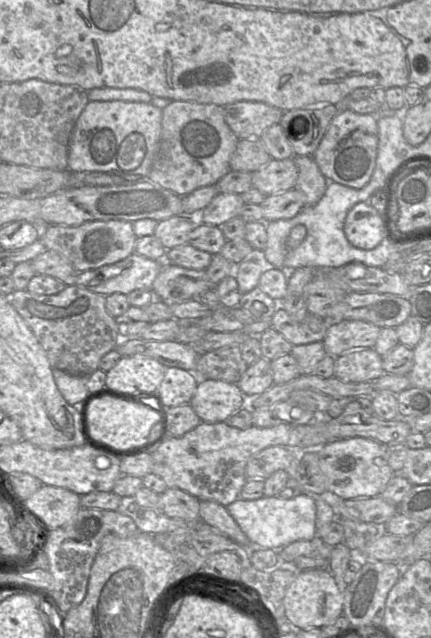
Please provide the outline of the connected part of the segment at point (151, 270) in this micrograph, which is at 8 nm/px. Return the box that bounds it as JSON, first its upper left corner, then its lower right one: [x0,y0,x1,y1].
[75,253,164,297]

